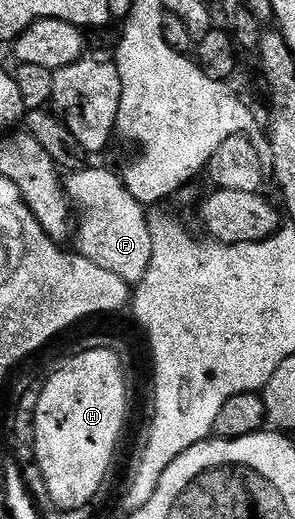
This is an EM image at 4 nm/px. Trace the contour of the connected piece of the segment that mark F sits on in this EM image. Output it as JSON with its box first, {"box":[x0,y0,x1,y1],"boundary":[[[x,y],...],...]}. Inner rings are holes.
{"box":[64,167,151,286],"boundary":[[[85,167],[69,172],[64,181],[64,190],[68,193],[68,200],[78,214],[74,225],[74,241],[76,237],[75,252],[90,259],[94,267],[102,267],[102,271],[110,271],[118,275],[129,285],[135,286],[146,275],[150,267],[151,235],[148,226],[149,214],[144,213],[145,206],[124,186],[124,178],[119,172],[111,173],[108,169],[92,169]]]}

